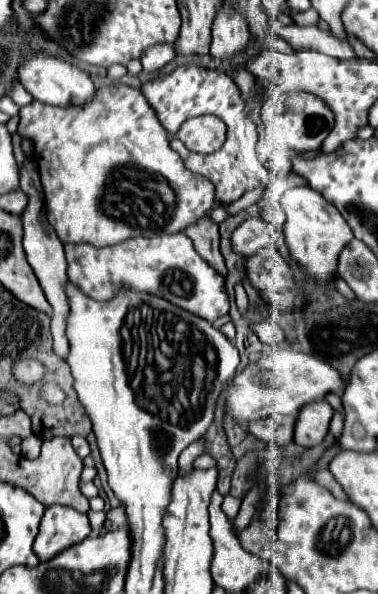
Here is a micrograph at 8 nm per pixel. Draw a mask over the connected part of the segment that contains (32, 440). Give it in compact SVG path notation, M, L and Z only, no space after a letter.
M30 436L22 440L22 454L30 460L36 460L40 456L40 448L42 448L42 440L38 436Z

